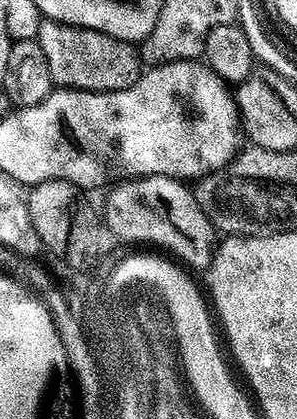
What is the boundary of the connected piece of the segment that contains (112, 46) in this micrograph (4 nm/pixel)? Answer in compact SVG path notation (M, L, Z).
M45 19L37 39L49 63L51 84L60 89L121 91L133 84L140 75L141 57L136 46L130 41L113 39L113 35Z

